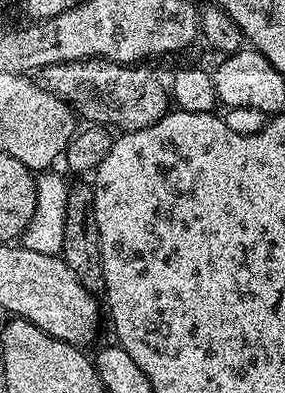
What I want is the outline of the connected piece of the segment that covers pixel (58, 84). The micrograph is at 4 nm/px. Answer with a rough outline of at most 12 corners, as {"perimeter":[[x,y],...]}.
{"perimeter":[[82,58],[37,81],[115,132],[169,110],[150,65]]}

